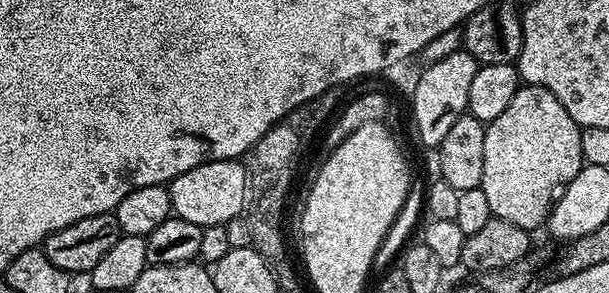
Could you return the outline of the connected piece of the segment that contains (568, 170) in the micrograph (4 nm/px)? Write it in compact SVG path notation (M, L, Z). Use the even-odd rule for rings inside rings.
M519 85L516 96L508 103L508 108L496 116L496 120L485 123L484 132L484 176L482 191L488 200L488 208L492 208L494 217L508 220L520 228L534 232L537 226L547 225L554 203L564 196L564 188L576 180L584 165L580 152L580 136L583 127L568 116L568 108L539 86Z

